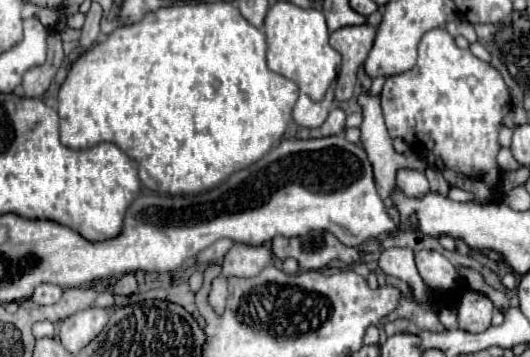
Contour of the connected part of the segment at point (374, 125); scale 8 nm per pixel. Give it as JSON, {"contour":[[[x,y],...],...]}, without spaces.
{"contour":[[[369,91],[367,93],[361,93],[357,97],[361,109],[363,109],[363,123],[361,123],[361,143],[363,143],[363,149],[367,151],[367,157],[373,165],[373,177],[375,177],[375,185],[377,185],[377,191],[379,191],[379,197],[383,199],[385,203],[385,209],[387,213],[391,215],[393,223],[399,227],[399,211],[397,207],[393,205],[391,201],[391,195],[395,191],[395,175],[399,169],[417,169],[417,171],[425,171],[427,163],[415,155],[415,153],[409,153],[409,155],[401,155],[393,149],[393,139],[389,137],[387,133],[387,127],[385,127],[385,121],[383,121],[383,113],[381,113],[381,97],[379,95],[371,95]]]}

